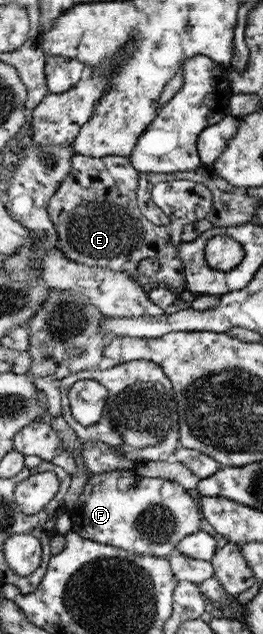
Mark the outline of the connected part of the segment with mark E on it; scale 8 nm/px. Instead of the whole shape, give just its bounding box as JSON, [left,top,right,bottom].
[48,153,186,293]

